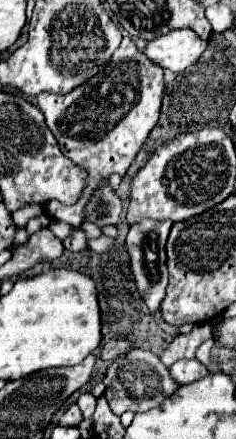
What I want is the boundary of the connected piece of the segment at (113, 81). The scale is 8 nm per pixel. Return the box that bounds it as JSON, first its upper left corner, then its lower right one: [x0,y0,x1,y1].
[37,37,163,227]

